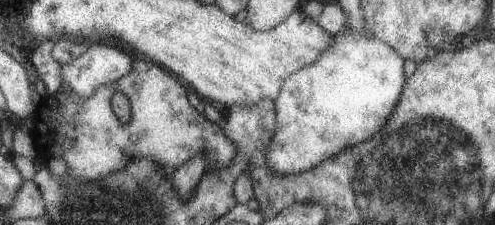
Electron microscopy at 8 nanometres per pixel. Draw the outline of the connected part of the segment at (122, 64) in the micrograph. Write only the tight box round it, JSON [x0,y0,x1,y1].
[62,44,136,97]

